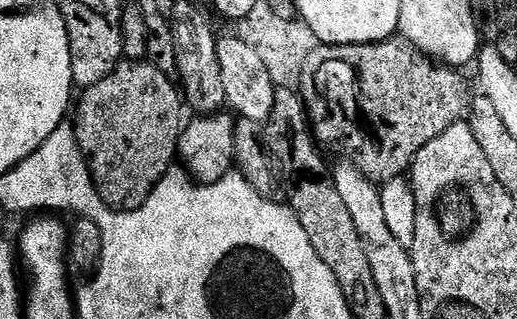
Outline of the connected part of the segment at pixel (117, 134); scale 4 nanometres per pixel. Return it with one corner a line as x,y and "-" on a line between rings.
123,61
109,77
97,81
97,85
86,88
80,95
83,96
80,99
78,96
73,111
73,126
79,150
91,170
91,179
108,207
115,211
135,211
172,170
179,154
179,135
185,126
185,103
180,88
172,76
161,73
152,63

